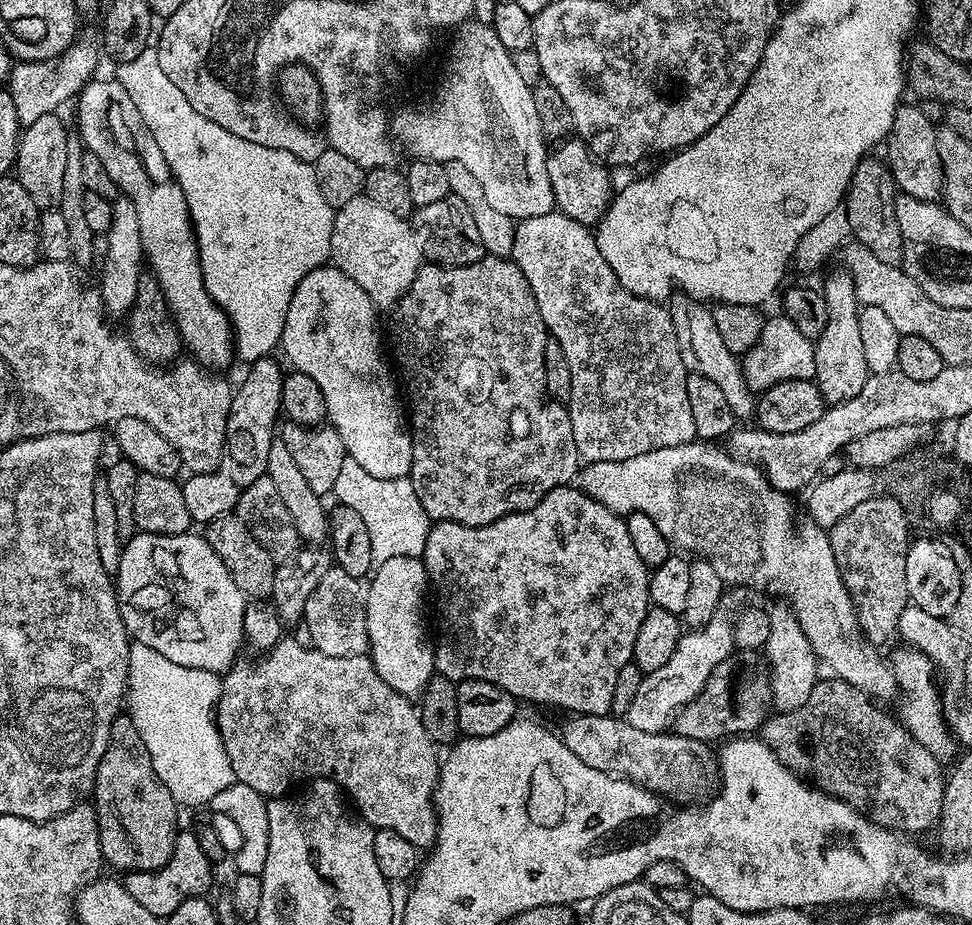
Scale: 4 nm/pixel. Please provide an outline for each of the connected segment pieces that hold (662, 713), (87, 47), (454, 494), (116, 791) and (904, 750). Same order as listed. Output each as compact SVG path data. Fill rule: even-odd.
M718 614L705 628L685 631L670 660L658 670L647 673L638 686L638 694L634 694L634 702L630 702L626 717L628 724L647 732L665 731L680 708L689 704L702 686L706 686L717 666L729 659L728 655L734 651L733 627L732 620L728 621L724 614Z
M84 40L73 43L57 60L43 60L42 62L16 62L12 65L12 71L8 73L6 89L10 98L14 100L17 117L20 120L33 120L59 113L60 107L73 98L79 97L81 89L97 75L96 67L102 61L102 52L90 41Z
M485 255L470 266L457 268L421 263L414 282L396 301L392 314L390 352L396 355L395 367L410 413L410 479L429 521L449 520L471 528L486 526L509 512L530 510L550 490L577 479L582 457L574 442L570 414L546 390L544 355L550 333L542 322L530 282L526 282L515 260ZM515 488L521 488L528 500L508 500Z
M118 718L110 726L108 749L102 754L96 771L94 807L100 821L100 842L103 859L121 868L121 873L149 872L160 868L170 858L174 850L174 842L178 835L176 828L176 811L178 805L175 798L166 790L166 786L158 778L154 766L150 762L150 750L146 750L146 742L142 742L142 734L134 726L131 718Z
M835 678L821 679L814 686L814 690L810 694L808 701L802 706L798 706L798 710L790 710L789 712L775 713L761 725L760 736L765 744L772 749L772 752L779 758L786 767L789 768L794 775L800 777L801 780L812 785L813 788L825 792L828 796L838 798L842 802L846 802L854 809L855 812L861 812L868 820L873 820L878 826L883 828L895 828L905 834L916 834L912 832L924 832L927 828L935 829L937 827L940 811L944 805L944 786L946 783L946 772L940 769L941 761L915 738L908 733L907 728L901 726L895 719L892 720L883 712L883 707L877 706L872 697L868 696L862 690L858 690L854 686L850 686L850 682L845 680L837 680Z

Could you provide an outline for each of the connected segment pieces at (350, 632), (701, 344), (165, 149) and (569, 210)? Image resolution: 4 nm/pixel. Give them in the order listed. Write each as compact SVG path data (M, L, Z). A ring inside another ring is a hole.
M330 567L306 598L302 628L308 631L311 647L331 656L362 656L368 651L368 631L361 585L346 570Z
M678 294L671 299L670 311L675 336L678 338L679 353L682 354L682 362L688 372L691 375L710 378L712 382L717 383L730 405L731 412L738 420L751 419L755 415L755 395L748 389L739 357L727 349L725 339L714 322L711 309L693 297Z
M149 46L134 62L119 65L115 70L115 79L130 94L130 102L138 106L142 122L146 122L154 142L158 142L158 150L162 150L162 158L166 158L172 177L186 198L200 251L204 285L210 298L228 315L235 355L244 362L271 357L282 338L286 310L298 282L310 270L325 267L332 255L334 209L322 198L322 190L318 190L315 167L286 150L238 138L238 134L230 134L230 130L222 130L222 126L198 114L186 102L182 90L162 74L155 47Z
M565 139L559 145L561 148L552 157L547 157L552 199L555 207L565 216L569 216L571 220L576 220L585 226L592 226L608 211L609 203L614 196L614 187L612 188L612 180L608 177L607 170L609 171L609 169L603 163L600 165L592 157L593 149L579 144L579 142L584 143L579 139L576 139L577 141L572 139Z

